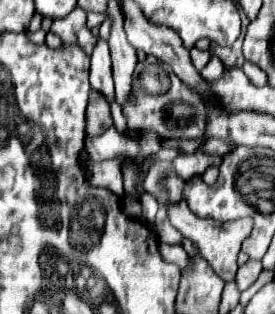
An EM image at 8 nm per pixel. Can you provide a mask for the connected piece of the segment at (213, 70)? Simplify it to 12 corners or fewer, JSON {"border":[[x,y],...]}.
{"border":[[216,56],[200,72],[207,81],[218,80],[225,70]]}

